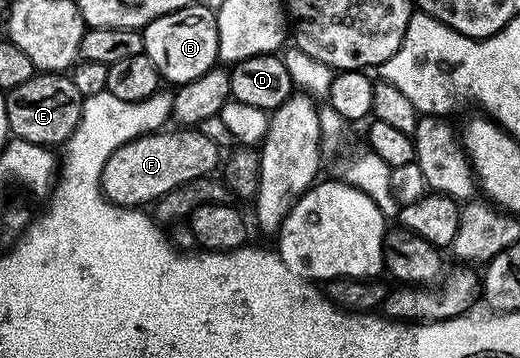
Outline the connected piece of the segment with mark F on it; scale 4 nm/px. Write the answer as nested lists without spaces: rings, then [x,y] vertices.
[[[158,130],[148,136],[140,136],[138,140],[128,140],[103,166],[101,171],[101,191],[110,204],[117,204],[120,208],[137,208],[149,206],[166,196],[171,190],[183,186],[192,180],[200,180],[218,171],[223,160],[222,149],[211,142],[199,130],[177,130],[181,132],[169,132],[170,130]]]

